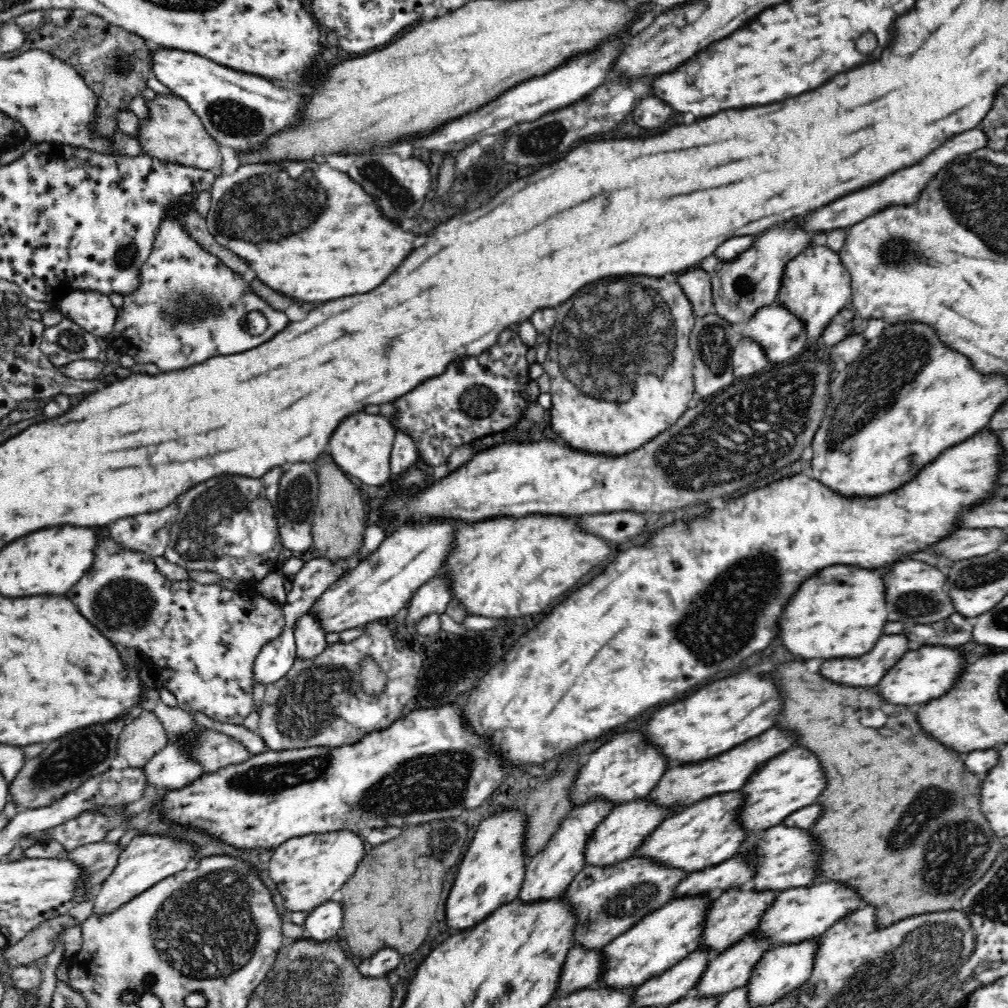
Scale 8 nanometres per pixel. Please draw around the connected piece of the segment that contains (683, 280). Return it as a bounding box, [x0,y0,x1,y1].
[677,267,714,318]

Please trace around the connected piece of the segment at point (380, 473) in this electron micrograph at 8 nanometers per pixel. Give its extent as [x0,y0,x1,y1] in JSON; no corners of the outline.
[330,414,396,490]

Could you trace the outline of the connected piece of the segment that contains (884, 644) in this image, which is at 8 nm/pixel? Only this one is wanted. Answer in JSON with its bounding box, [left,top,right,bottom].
[822,634,910,686]

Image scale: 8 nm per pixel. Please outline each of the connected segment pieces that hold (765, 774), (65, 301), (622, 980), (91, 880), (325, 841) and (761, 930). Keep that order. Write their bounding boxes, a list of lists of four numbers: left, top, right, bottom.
[[741,746,828,833],[57,289,116,339],[602,893,716,989],[66,841,124,893],[268,830,366,911],[754,882,866,946]]

